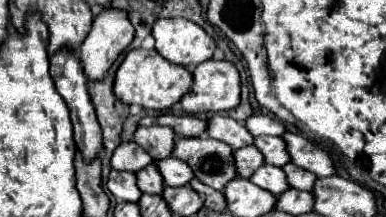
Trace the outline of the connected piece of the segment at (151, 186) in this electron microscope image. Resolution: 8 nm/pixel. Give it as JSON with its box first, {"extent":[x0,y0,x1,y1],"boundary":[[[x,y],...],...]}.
{"extent":[136,163,164,193],"boundary":[[[150,163],[148,167],[144,167],[140,173],[136,173],[138,177],[138,187],[142,189],[142,193],[162,193],[164,189],[164,179],[156,167],[156,163]]]}

